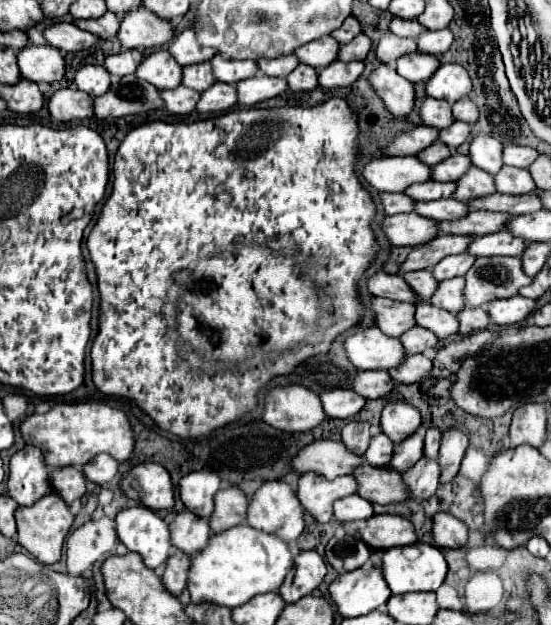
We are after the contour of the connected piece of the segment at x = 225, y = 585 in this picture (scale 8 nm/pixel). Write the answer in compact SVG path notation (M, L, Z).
M240 524L222 534L214 534L208 550L202 550L192 558L188 592L192 604L210 602L216 606L236 608L250 602L258 594L278 592L292 566L294 556L282 538L260 532L248 524Z

